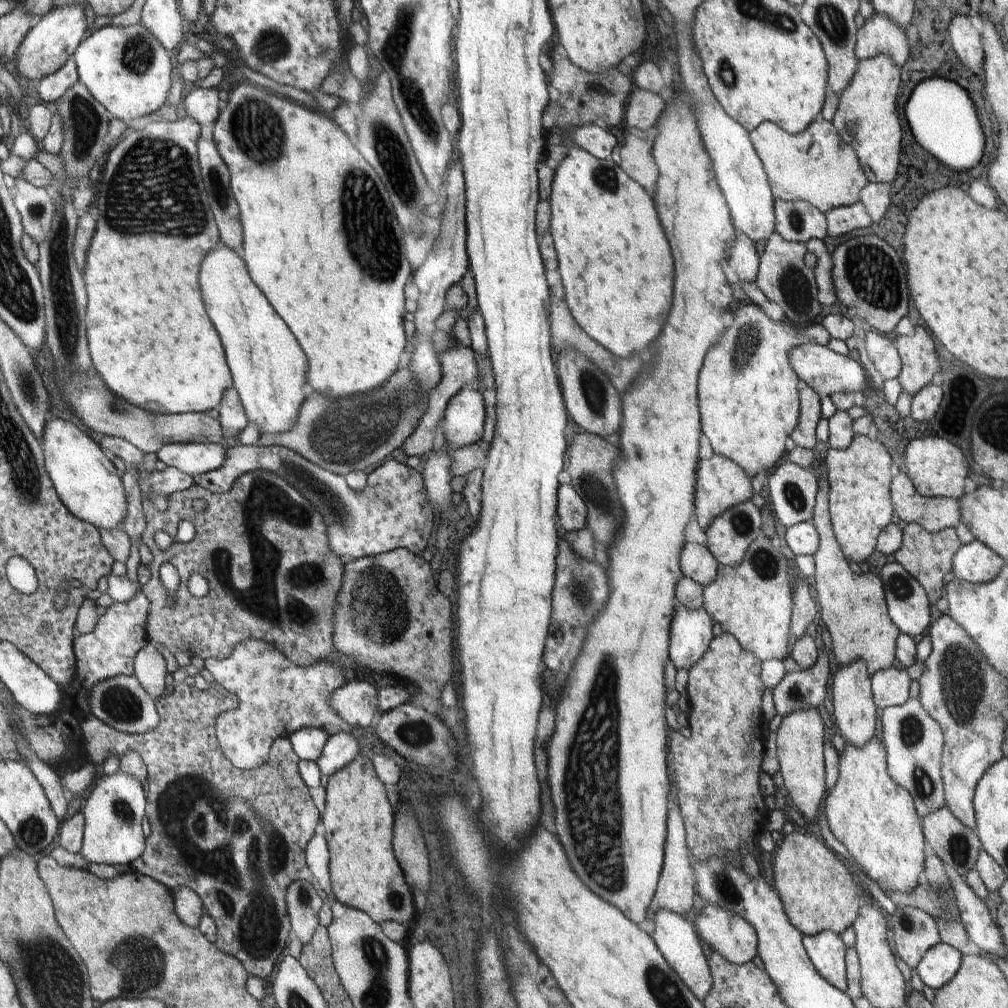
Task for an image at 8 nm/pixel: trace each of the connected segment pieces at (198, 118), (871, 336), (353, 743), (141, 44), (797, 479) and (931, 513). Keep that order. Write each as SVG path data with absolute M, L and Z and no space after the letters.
M195 88L183 98L181 110L185 112L185 118L191 118L199 126L207 126L207 124L215 124L215 118L219 116L217 102L219 102L217 88L211 88L211 90Z
M867 332L861 340L867 350L867 358L883 380L897 380L901 374L901 358L897 348L879 332Z
M339 732L327 740L327 744L323 746L315 764L321 774L331 776L337 770L341 770L345 764L353 762L353 758L357 758L357 754L359 754L357 740L351 734Z
M141 24L129 28L107 26L91 32L77 46L73 60L79 80L89 94L109 112L111 118L123 122L155 114L163 106L171 86L171 70L175 66L171 52L167 52Z
M783 460L767 476L767 486L771 512L785 528L811 520L817 494L817 476L811 470Z
M893 472L889 494L893 512L907 524L919 524L931 534L959 524L959 500L919 496L903 472Z

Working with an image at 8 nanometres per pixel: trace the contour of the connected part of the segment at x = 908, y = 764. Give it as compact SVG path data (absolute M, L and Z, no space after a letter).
M909 698L901 706L885 708L881 712L881 726L881 744L885 748L885 764L891 780L909 792L915 812L921 820L941 810L945 806L945 790L941 780L941 752L945 742L941 726L925 712L925 708L915 698Z

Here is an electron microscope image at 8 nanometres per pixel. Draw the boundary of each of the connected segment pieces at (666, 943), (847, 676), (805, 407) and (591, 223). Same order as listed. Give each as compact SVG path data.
M659 910L655 914L653 924L655 924L655 930L651 932L651 938L657 946L657 950L661 952L665 962L675 970L675 974L683 980L683 984L693 992L693 996L697 996L697 1000L703 1002L705 996L709 996L709 992L711 992L713 978L709 972L709 964L707 964L707 948L703 946L701 938L697 936L693 924L685 922L681 916L667 912L667 910Z
M857 660L849 666L839 666L835 672L835 678L831 680L831 704L833 704L833 716L837 724L837 734L845 740L845 744L851 744L855 748L865 746L873 734L875 734L875 702L871 694L871 676L867 672L867 666L863 660Z
M799 384L799 420L795 430L789 434L789 444L791 446L799 446L805 450L813 450L813 446L817 444L815 440L815 426L821 420L821 400L819 394L813 392L813 388L809 388L807 384Z
M577 146L569 148L567 156L553 164L553 170L551 196L547 200L551 206L549 234L555 246L557 272L561 276L569 314L581 330L607 352L621 358L633 356L647 348L659 334L673 294L673 262L651 198L615 162L611 162L611 158L599 160Z

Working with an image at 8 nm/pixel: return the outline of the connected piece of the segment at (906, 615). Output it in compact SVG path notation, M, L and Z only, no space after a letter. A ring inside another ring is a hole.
M895 560L881 568L881 584L889 620L901 634L915 636L929 628L929 600L921 584Z

